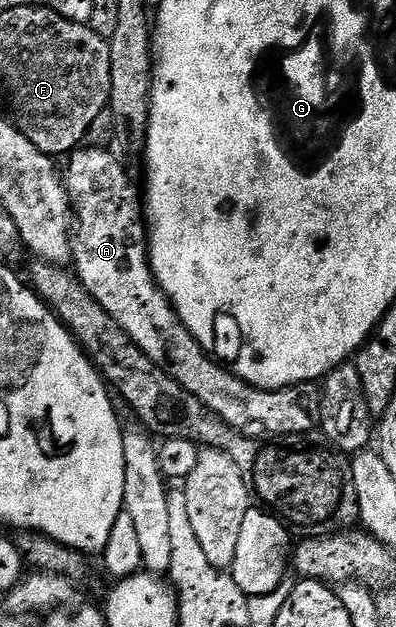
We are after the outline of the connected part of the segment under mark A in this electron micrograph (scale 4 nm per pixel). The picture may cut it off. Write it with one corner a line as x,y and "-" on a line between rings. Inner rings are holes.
84,146
71,152
66,160
67,172
62,172
61,178
67,188
67,197
70,200
73,212
73,234
71,236
71,263
73,271
79,280
89,289
89,293
129,333
133,345
157,365
181,389
193,393
197,401
201,401
205,408
211,410
223,422
227,422
232,429
243,432
244,435
254,437
303,437
311,430
316,430
319,421
320,388
315,383
296,383
284,385
276,391
266,391
254,387
241,377
237,377
234,370
220,365
206,349
199,344
185,329
179,320
175,307
167,300
167,294
159,288
158,281
151,271
151,260
147,258
147,236
144,224
141,222
141,195
135,192
131,179
127,176
128,168
115,158
110,150
98,151
95,147

